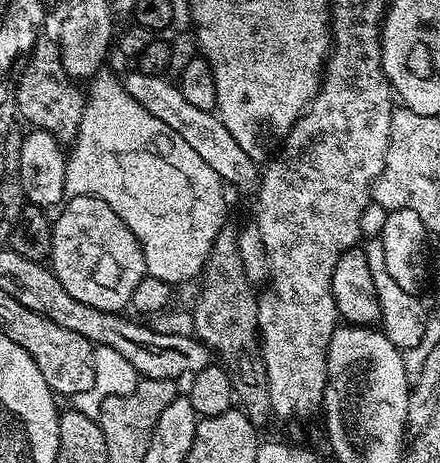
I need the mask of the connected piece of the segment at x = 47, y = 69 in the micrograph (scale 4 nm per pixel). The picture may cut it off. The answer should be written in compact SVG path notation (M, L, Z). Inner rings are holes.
M40 37L32 49L22 74L18 77L16 111L31 124L31 128L47 131L59 141L73 141L78 136L78 121L82 117L82 107L70 107L74 103L74 91L70 88L72 78L65 71L61 61L61 49L57 38Z

